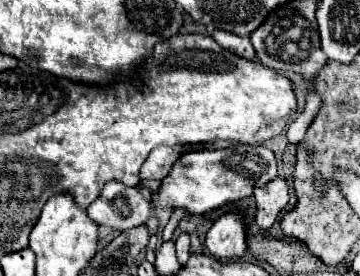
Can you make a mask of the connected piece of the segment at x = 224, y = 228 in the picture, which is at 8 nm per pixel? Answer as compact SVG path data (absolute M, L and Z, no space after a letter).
M234 210L220 216L206 234L206 248L216 258L242 256L246 252L246 224L244 210Z

